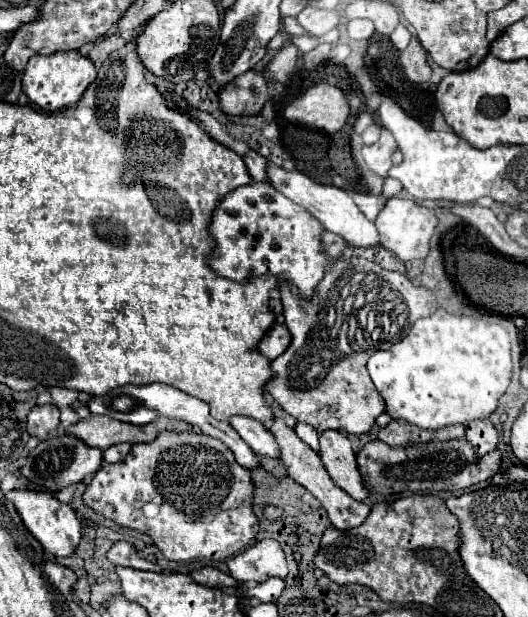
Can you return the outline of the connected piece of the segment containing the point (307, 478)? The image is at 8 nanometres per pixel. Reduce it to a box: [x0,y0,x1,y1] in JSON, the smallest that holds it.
[270,418,372,532]

